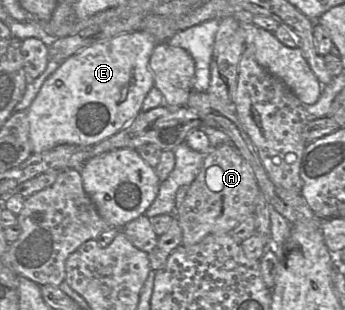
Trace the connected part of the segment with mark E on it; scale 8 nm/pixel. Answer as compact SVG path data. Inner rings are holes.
M137 30L94 43L61 62L27 109L33 153L62 144L89 147L130 123L154 86L149 59L157 43L152 34Z

